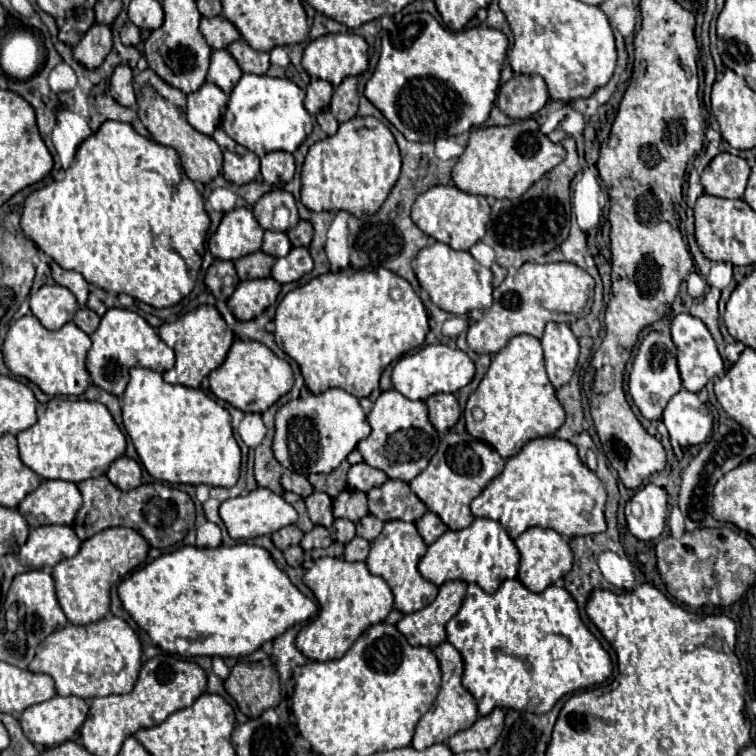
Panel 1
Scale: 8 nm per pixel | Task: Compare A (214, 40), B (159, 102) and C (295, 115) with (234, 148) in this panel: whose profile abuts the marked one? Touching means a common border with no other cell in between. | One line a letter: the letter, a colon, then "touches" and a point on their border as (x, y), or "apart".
A: apart
B: touches (221, 152)
C: touches (239, 143)

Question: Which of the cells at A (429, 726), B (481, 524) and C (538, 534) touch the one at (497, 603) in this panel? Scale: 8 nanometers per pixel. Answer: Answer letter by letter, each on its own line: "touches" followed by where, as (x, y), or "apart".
A: touches (463, 674)
B: touches (488, 591)
C: touches (530, 589)

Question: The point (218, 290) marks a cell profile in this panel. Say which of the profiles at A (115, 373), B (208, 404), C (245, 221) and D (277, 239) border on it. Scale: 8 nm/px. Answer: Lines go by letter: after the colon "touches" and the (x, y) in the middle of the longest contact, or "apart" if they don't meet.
A: apart
B: apart
C: touches (224, 259)
D: apart

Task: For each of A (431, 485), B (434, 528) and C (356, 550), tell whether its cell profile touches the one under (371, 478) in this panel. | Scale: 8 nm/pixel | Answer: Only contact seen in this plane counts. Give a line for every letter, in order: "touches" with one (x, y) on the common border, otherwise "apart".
A: apart
B: apart
C: apart

